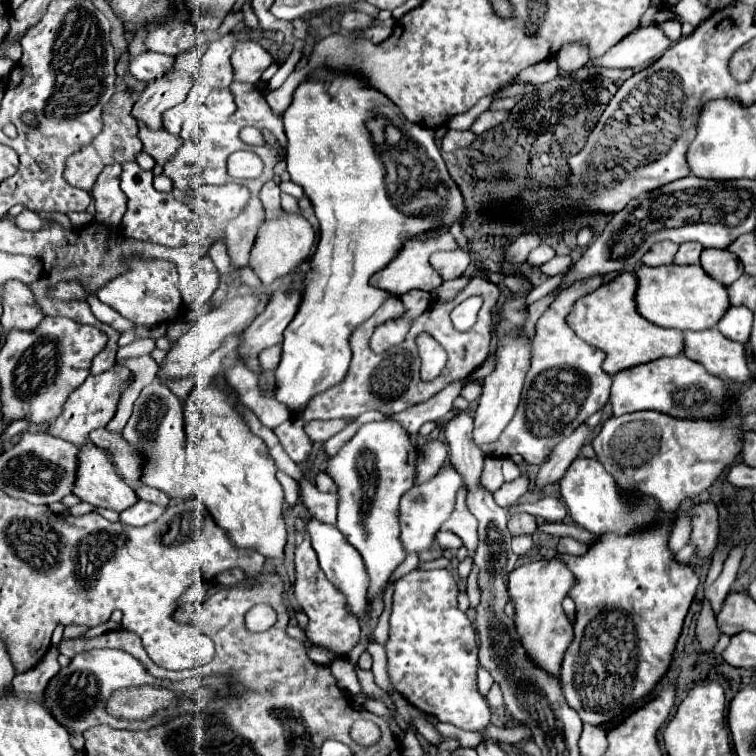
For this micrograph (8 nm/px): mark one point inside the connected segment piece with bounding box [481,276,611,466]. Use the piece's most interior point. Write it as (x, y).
(565, 384)

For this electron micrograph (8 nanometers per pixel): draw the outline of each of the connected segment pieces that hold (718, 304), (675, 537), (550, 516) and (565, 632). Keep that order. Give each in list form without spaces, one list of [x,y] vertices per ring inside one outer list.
[[[641,264],[635,270],[637,276],[637,292],[635,292],[635,302],[637,302],[637,312],[661,326],[661,328],[673,328],[673,330],[707,330],[713,328],[725,310],[729,308],[729,298],[727,298],[727,288],[713,280],[711,276],[705,274],[705,270],[699,264],[665,264],[665,266],[645,266]]]
[[[685,516],[685,520],[681,520],[681,524],[675,524],[671,538],[669,538],[669,550],[671,554],[679,552],[685,546],[685,540],[689,540],[689,518]]]
[[[541,498],[533,503],[523,503],[513,506],[511,513],[529,513],[537,518],[543,518],[547,522],[561,522],[565,516],[567,516],[567,508],[563,506],[561,500],[557,498]]]
[[[555,558],[523,564],[509,574],[507,582],[509,598],[515,604],[515,630],[519,634],[521,646],[537,668],[555,678],[559,678],[565,650],[573,642],[573,626],[561,608],[561,600],[573,584],[575,580],[569,568],[559,564]]]

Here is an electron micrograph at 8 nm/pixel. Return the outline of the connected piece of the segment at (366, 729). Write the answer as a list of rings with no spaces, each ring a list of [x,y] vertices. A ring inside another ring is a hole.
[[[357,720],[357,724],[351,726],[351,738],[363,748],[377,744],[379,736],[381,736],[381,730],[369,720]]]

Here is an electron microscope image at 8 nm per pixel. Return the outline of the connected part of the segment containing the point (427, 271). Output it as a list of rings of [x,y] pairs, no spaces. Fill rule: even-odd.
[[[437,234],[437,236],[429,236],[429,238],[421,238],[421,240],[407,240],[405,242],[405,248],[401,250],[401,254],[397,256],[397,260],[393,260],[389,266],[385,266],[383,270],[379,270],[377,274],[373,274],[371,278],[371,284],[375,288],[381,288],[389,294],[395,294],[395,296],[403,296],[407,294],[409,290],[423,290],[423,292],[435,292],[441,284],[443,284],[443,278],[441,274],[429,264],[429,256],[437,250],[457,250],[457,244],[455,244],[455,238],[451,234]]]

